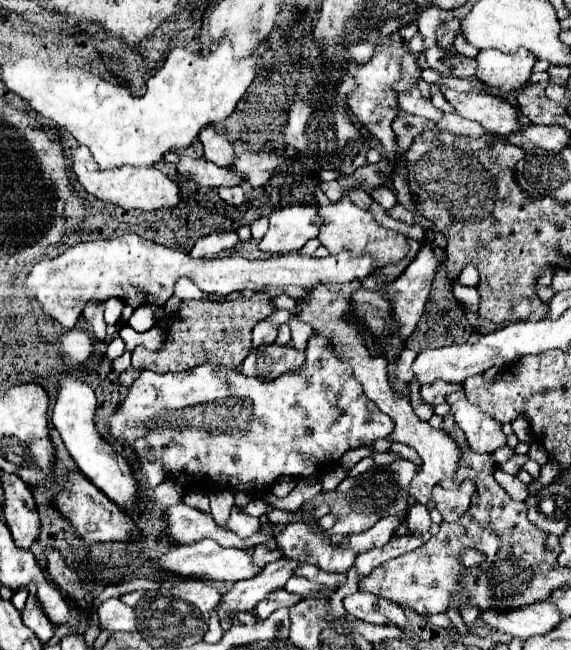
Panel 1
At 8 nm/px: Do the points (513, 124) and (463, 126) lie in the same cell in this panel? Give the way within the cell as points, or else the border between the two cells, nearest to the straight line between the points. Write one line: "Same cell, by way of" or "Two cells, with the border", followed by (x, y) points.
Two cells, with the border (456, 112), (460, 114), (460, 116), (463, 116), (468, 120), (473, 120), (474, 122), (477, 122), (480, 126), (483, 126), (489, 132), (489, 135)

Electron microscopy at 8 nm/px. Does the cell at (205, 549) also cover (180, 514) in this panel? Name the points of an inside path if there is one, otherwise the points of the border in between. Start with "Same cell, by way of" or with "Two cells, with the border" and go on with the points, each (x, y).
Two cells, with the border (172, 544), (192, 543), (199, 542), (200, 540), (212, 539), (218, 542), (218, 544), (221, 544), (223, 547), (234, 547), (237, 549), (252, 550)

